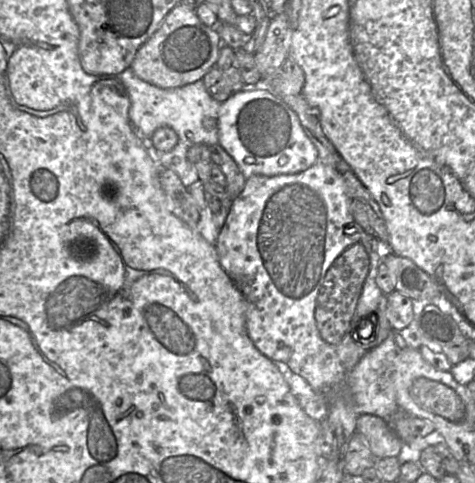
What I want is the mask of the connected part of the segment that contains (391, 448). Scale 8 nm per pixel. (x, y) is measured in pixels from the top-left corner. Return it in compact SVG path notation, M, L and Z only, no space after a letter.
M361 414L356 421L356 431L364 437L377 459L399 455L403 442L383 418Z

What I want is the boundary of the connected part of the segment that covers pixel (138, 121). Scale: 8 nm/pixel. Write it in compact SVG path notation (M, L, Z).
M128 67L118 76L130 99L129 119L139 134L151 138L154 131L162 126L168 126L178 134L178 143L169 152L160 156L160 164L173 170L185 187L199 180L198 172L188 160L188 150L195 144L205 144L208 147L218 144L218 115L221 103L214 100L207 92L203 79L185 86L163 89L138 78Z

